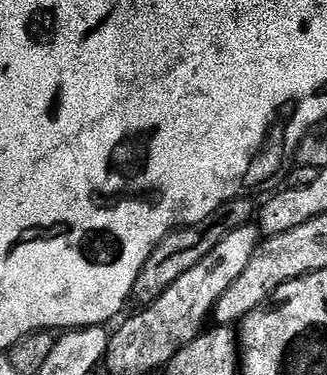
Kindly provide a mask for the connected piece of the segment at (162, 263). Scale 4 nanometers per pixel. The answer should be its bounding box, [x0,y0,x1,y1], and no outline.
[132,197,257,305]

